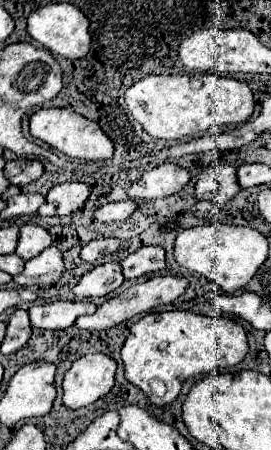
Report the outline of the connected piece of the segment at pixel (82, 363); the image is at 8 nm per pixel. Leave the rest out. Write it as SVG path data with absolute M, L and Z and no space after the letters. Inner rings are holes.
M85 354L73 362L63 378L63 404L83 408L113 388L117 364L107 354Z

